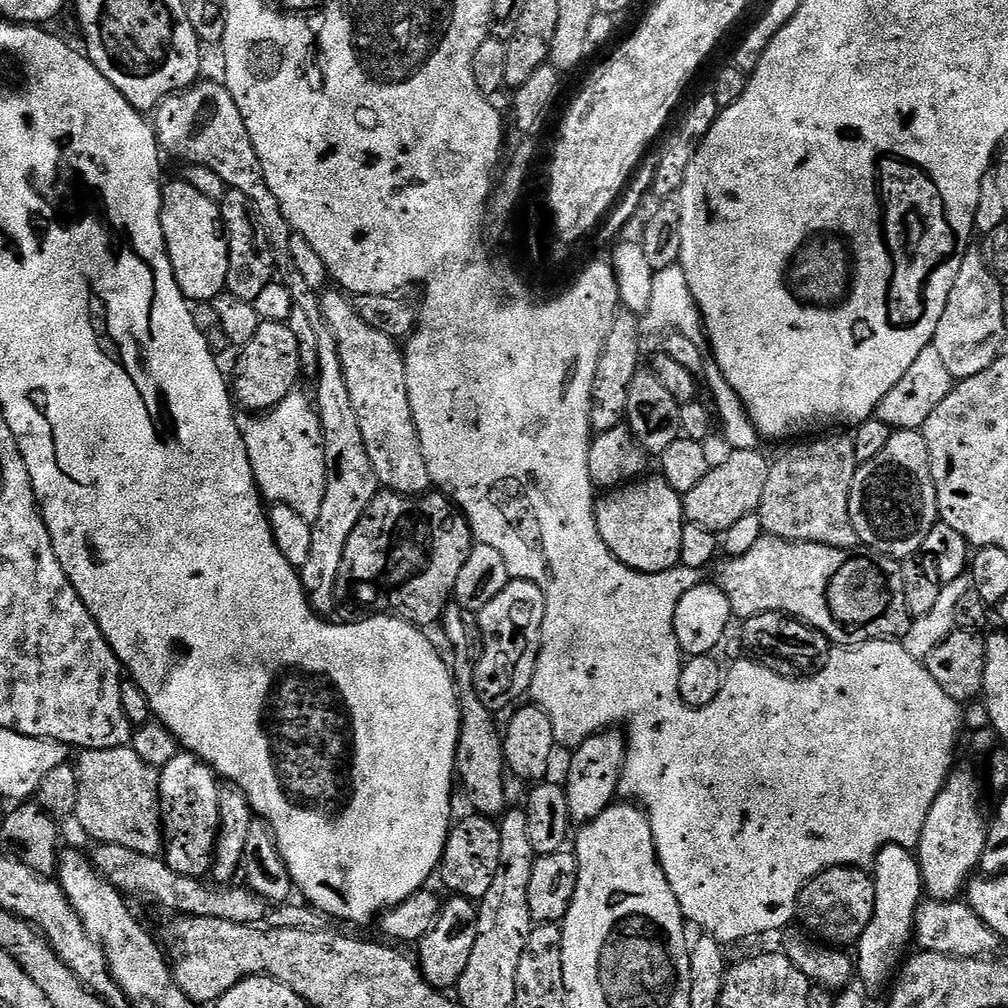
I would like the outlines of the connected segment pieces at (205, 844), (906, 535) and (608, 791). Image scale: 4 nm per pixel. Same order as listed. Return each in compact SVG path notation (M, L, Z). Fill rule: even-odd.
M181 751L166 766L159 769L160 774L160 815L164 833L163 859L168 861L170 870L178 870L178 874L207 877L211 873L216 859L216 839L220 833L220 811L218 810L218 794L221 785L211 766L202 762L193 752Z
M893 431L886 447L857 467L854 486L850 486L850 522L858 530L860 544L875 553L903 558L923 549L926 534L938 523L930 450L923 431Z
M620 730L595 732L571 753L572 761L568 764L568 777L563 777L562 783L566 802L570 805L570 818L573 825L583 826L594 822L598 814L605 812L614 803L622 788L624 759L627 753L626 736Z

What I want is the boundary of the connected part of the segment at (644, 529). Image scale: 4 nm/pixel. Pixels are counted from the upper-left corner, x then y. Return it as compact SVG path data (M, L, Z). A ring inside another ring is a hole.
M648 474L605 491L596 502L596 525L602 542L606 542L618 562L639 572L661 572L680 564L685 523L681 493L674 491L659 474Z

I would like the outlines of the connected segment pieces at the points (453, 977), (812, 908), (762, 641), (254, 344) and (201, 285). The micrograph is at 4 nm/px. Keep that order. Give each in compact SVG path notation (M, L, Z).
M452 894L447 898L449 900L441 907L440 916L433 928L418 941L420 972L426 982L437 990L452 990L459 985L462 974L466 974L466 966L470 963L474 941L478 939L479 907L465 896Z
M847 864L822 870L802 890L796 903L796 915L799 923L804 923L809 933L815 939L833 946L856 946L862 938L866 926L870 925L875 912L875 882L863 867Z
M767 612L743 621L744 644L759 663L765 664L779 676L807 678L822 671L828 661L830 642L816 628L782 612Z
M262 322L258 326L258 331L254 334L254 338L250 338L250 342L246 342L246 346L239 349L238 356L240 356L240 361L236 364L234 396L239 402L239 405L241 402L241 404L246 407L244 409L249 413L263 414L270 408L276 408L278 402L285 400L297 387L296 379L301 379L302 369L300 367L300 359L298 358L298 342L294 338L294 333L288 329L287 324Z
M176 178L163 185L160 193L160 221L162 222L162 234L166 242L166 250L170 258L170 266L174 270L174 278L178 282L178 286L182 290L182 294L190 302L211 302L216 299L216 296L225 291L228 286L228 237L224 234L224 221L220 218L220 206L217 201L206 198L206 194L201 194L200 191L194 190L194 186L190 186L190 182L186 182L182 178Z

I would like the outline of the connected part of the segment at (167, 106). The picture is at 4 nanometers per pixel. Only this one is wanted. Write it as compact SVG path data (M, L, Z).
M206 80L175 92L173 96L167 96L154 110L154 131L161 149L167 155L169 152L172 156L181 156L185 165L201 164L214 170L214 174L218 174L218 178L222 178L224 185L231 191L241 192L250 198L256 218L272 247L279 283L287 286L293 305L301 308L314 325L314 335L318 337L320 367L320 374L314 380L314 403L316 413L320 416L328 477L318 518L312 521L310 555L306 566L299 568L298 575L309 606L318 614L328 614L338 603L336 583L338 570L342 566L342 554L346 554L346 542L350 542L354 526L358 526L366 506L370 506L381 487L376 481L374 466L370 466L370 454L366 454L358 418L354 418L354 406L350 403L350 390L346 388L339 344L324 320L320 305L321 293L306 283L294 262L294 254L290 254L290 238L294 233L282 214L282 206L278 206L278 198L274 198L270 186L266 186L266 174L262 174L262 162L258 162L258 150L254 150L254 142L250 142L246 122L242 122L242 110L238 110L234 98L230 98L223 83L216 81L215 84L212 80Z

